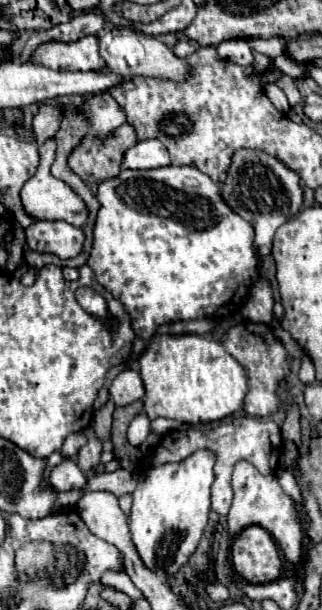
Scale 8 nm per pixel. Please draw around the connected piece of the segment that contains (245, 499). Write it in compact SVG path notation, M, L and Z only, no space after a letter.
M246 461L236 463L234 475L232 475L232 489L234 489L234 503L228 513L228 531L230 535L236 535L240 529L246 529L254 523L264 527L280 545L286 565L292 569L300 557L302 557L302 537L304 537L304 527L302 521L298 519L294 501L282 491L280 483L276 477L264 477L258 473L254 465L248 465Z

